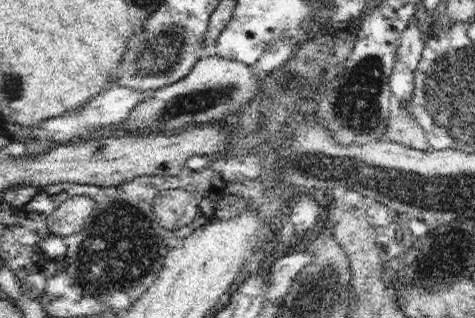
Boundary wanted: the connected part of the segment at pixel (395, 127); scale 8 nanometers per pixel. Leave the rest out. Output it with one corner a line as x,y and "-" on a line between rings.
401,104
399,114
389,116
385,134
391,141
407,145
415,150
430,150
429,141
425,135
421,125
415,122
415,118
411,115
411,109
406,104

